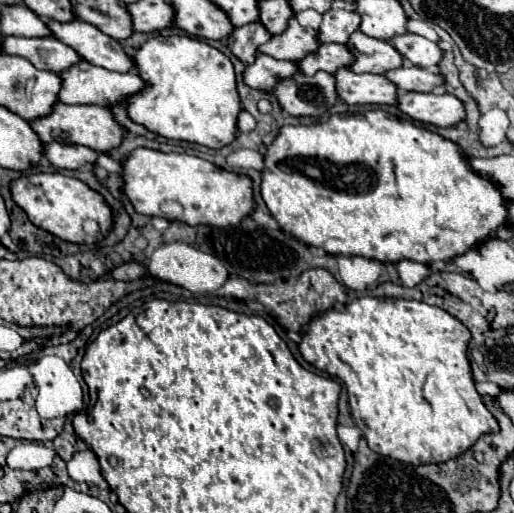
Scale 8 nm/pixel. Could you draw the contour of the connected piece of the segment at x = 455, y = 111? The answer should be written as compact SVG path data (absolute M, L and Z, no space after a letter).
M398 93L400 109L410 115L416 121L430 123L436 127L454 127L460 121L464 121L464 103L456 99L456 95L444 93L444 95L434 95L434 93Z

